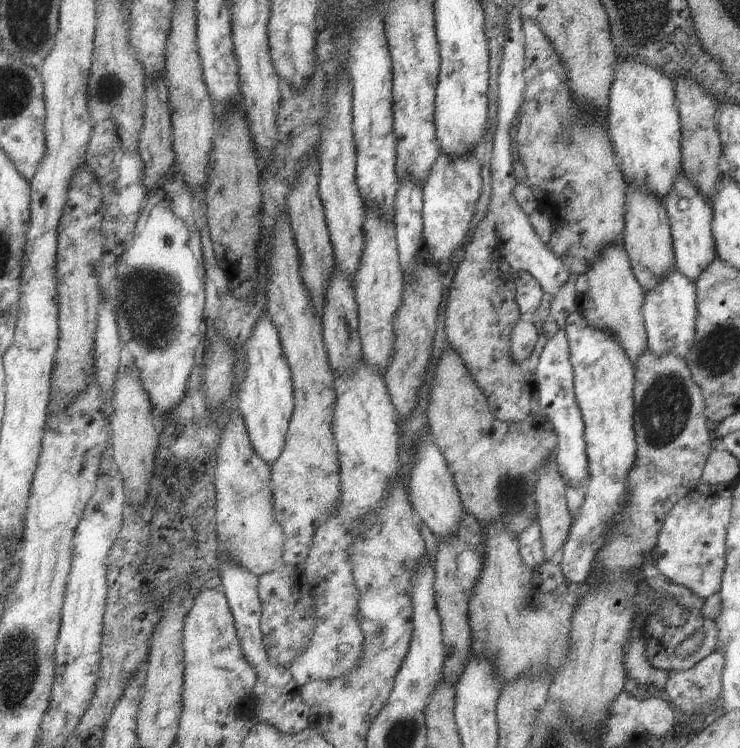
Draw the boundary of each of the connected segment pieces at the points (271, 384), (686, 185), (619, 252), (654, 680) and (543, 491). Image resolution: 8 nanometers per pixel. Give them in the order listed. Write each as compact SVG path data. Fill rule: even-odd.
M269 314L256 323L252 337L246 342L245 354L248 371L245 380L237 386L235 404L244 416L253 448L267 464L273 466L285 450L296 400L292 370L284 353L280 332Z
M678 170L678 176L670 191L666 194L664 206L670 226L672 251L674 254L674 268L685 278L695 282L701 271L714 259L716 252L711 234L711 209L709 202L691 184L691 181Z
M613 244L605 247L586 273L575 276L574 293L576 312L594 329L611 333L635 366L640 354L646 350L646 330L641 314L644 292L632 273L623 246Z
M637 627L632 628L631 648L624 650L624 672L639 686L653 686L663 690L666 672L650 668L646 659L642 636Z
M549 462L540 470L536 484L538 518L547 562L555 562L569 538L572 518L567 510L567 482L557 466Z

